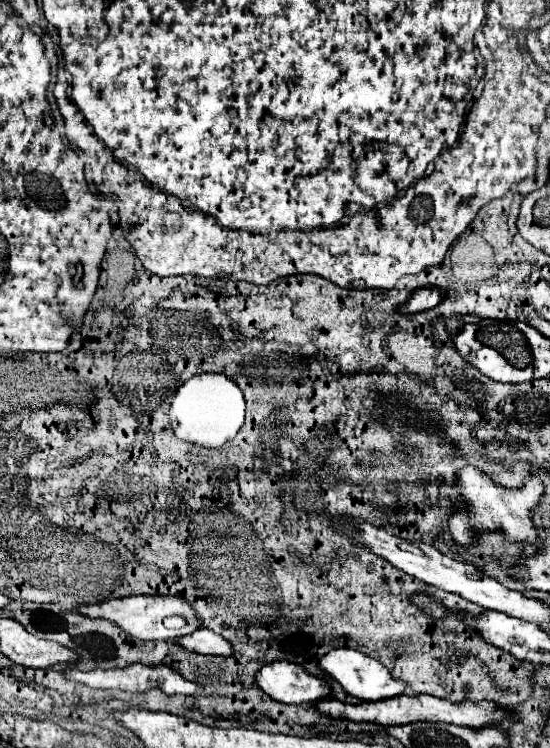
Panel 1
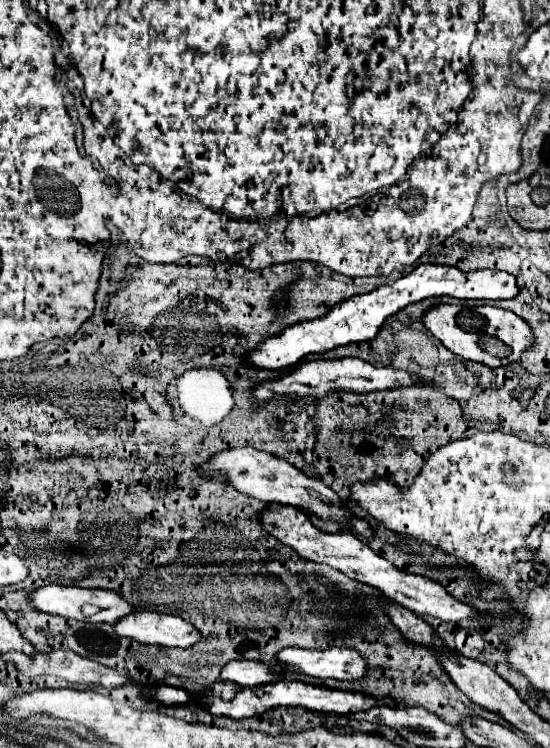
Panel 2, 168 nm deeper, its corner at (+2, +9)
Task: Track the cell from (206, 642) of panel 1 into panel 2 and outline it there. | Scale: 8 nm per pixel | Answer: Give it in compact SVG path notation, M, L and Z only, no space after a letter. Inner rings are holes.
M131 612L121 616L113 630L119 636L131 638L139 644L165 646L165 648L189 648L199 640L199 630L181 620L179 616L157 612Z

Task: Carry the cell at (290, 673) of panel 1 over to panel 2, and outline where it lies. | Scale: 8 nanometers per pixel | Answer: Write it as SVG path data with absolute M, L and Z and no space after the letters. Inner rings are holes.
M231 660L221 668L221 680L233 682L241 688L245 686L257 686L257 684L269 684L275 682L281 674L269 670L261 662L249 662L249 660Z

